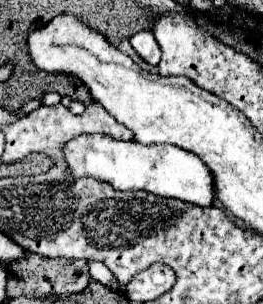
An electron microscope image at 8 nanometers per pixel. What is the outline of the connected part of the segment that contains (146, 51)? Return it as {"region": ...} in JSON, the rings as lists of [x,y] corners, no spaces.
{"region":[[[149,29],[135,33],[129,41],[131,41],[133,49],[135,49],[147,63],[151,63],[151,65],[157,65],[157,63],[159,63],[159,59],[161,59],[161,49],[159,49],[159,45],[157,45],[157,41],[155,41],[155,37],[153,37],[153,33],[151,33]]]}

